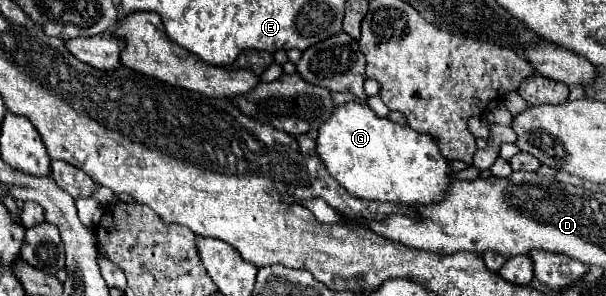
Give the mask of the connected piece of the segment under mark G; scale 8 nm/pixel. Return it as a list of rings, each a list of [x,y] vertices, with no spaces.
[[[344,103],[338,105],[332,115],[320,125],[316,137],[316,157],[324,163],[326,171],[350,193],[368,201],[388,201],[400,205],[416,205],[440,201],[442,193],[450,183],[450,167],[448,161],[440,155],[434,139],[430,135],[412,131],[408,125],[398,125],[390,119],[380,119],[368,105],[364,103]]]

